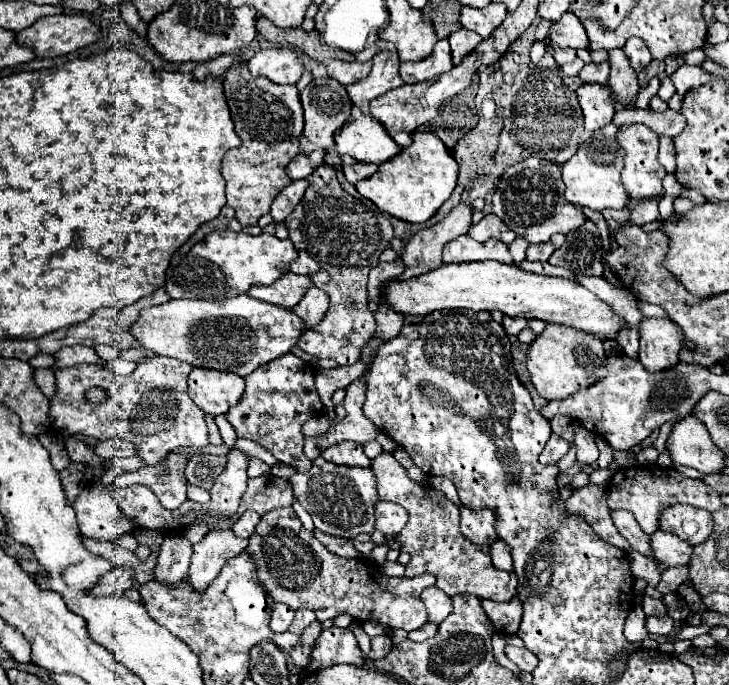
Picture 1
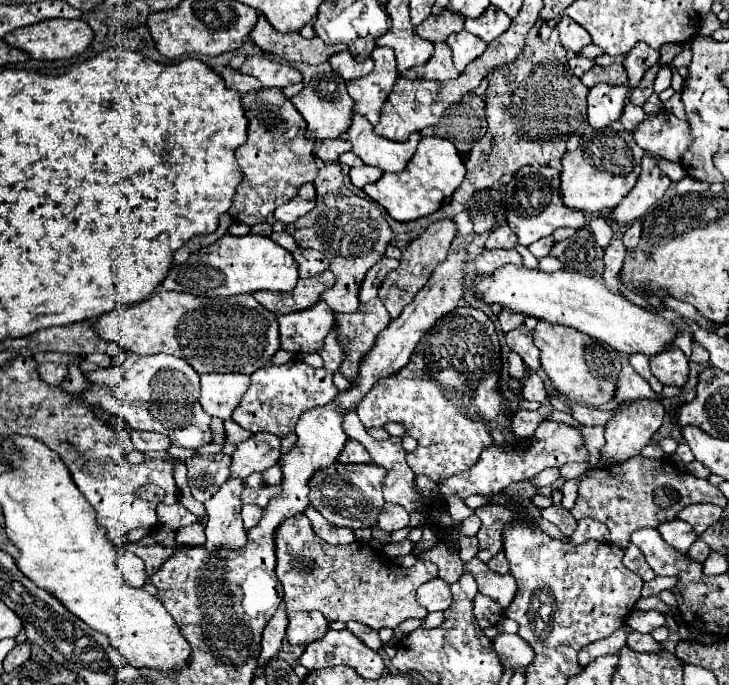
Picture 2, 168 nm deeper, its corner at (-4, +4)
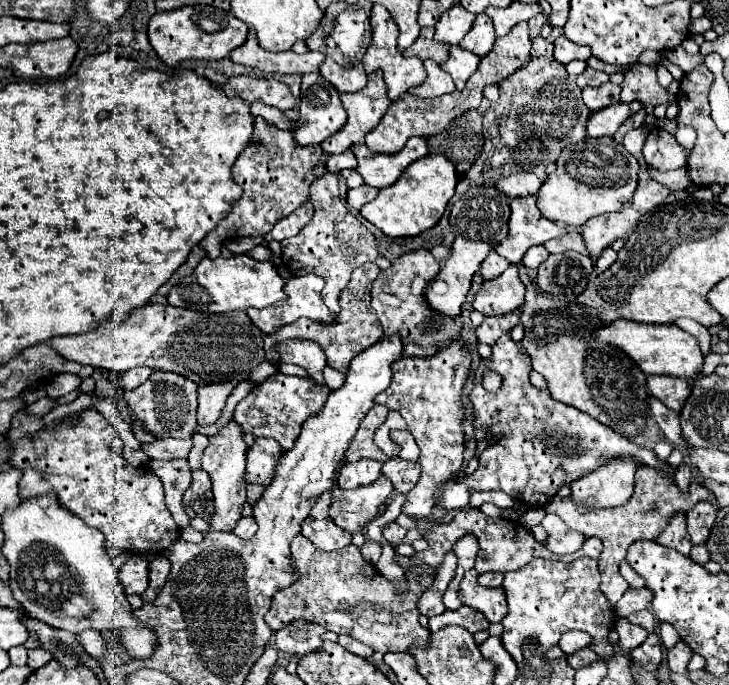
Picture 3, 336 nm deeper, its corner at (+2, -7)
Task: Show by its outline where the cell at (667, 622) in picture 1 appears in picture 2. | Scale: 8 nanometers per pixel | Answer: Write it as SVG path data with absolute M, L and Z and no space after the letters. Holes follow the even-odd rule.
M631 610L631 614L627 616L625 624L637 632L651 632L659 626L665 624L665 616L661 612L649 610L649 612L641 612L641 610Z

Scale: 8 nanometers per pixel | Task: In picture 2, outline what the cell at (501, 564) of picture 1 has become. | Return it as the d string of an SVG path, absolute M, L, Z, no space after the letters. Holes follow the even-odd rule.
M499 552L497 556L493 556L493 558L487 562L487 566L489 566L493 572L497 572L497 574L507 574L507 572L509 572L509 562L507 562L507 558L505 558L503 552Z

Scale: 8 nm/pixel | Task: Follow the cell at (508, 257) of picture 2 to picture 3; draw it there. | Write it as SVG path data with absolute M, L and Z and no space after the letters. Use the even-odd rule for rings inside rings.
M509 265L497 279L485 279L475 295L473 307L483 315L505 315L523 305L525 285L519 279L519 267Z

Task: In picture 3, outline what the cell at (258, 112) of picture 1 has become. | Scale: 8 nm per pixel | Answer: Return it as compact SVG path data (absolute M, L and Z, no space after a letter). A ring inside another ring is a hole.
M255 117L253 125L255 131L249 145L231 167L233 179L241 185L243 195L233 205L231 213L219 223L219 227L203 239L207 251L213 251L223 241L235 237L247 237L247 235L265 237L271 231L271 227L277 223L277 219L287 217L301 203L307 201L309 187L315 181L313 167L319 163L323 155L320 145L299 147L291 131L277 129L275 125L267 123L263 117Z

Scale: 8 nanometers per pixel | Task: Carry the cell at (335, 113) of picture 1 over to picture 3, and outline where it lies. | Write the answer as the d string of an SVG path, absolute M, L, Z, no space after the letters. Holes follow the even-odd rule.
M319 73L303 75L299 119L295 121L295 127L293 127L295 141L301 147L305 147L305 145L319 145L325 139L329 139L331 135L335 135L345 125L345 119L347 119L347 115L345 115L345 109L343 109L343 103L339 99L337 89L327 79L323 79Z

